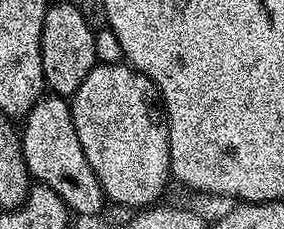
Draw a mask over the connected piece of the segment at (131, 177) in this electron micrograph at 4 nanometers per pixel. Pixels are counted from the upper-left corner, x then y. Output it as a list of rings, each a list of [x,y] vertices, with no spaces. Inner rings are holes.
[[[128,63],[97,64],[83,78],[83,86],[71,98],[75,130],[79,134],[79,146],[87,154],[87,162],[101,183],[106,197],[125,208],[143,210],[158,203],[165,183],[170,183],[169,126],[159,103],[157,88],[142,72],[129,67]]]

